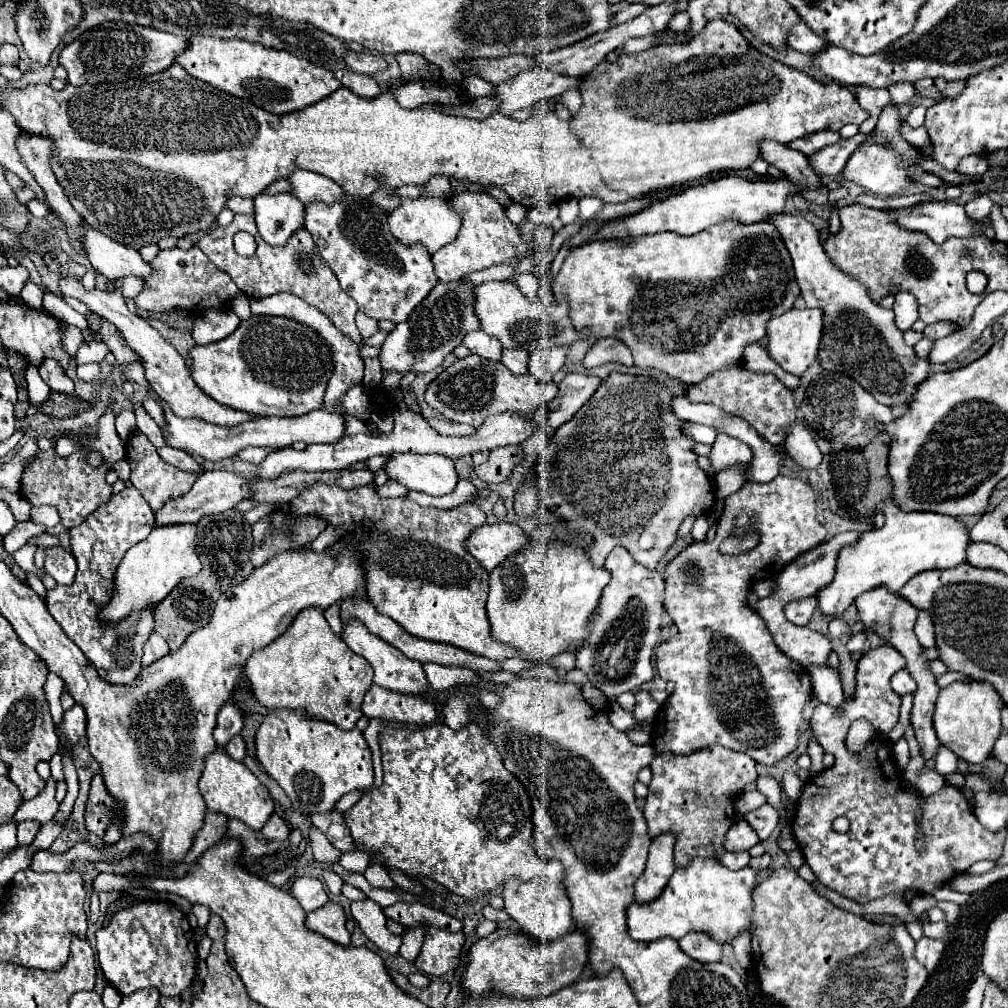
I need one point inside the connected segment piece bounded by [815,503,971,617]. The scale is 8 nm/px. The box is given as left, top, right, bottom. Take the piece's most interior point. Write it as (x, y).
(908, 543)

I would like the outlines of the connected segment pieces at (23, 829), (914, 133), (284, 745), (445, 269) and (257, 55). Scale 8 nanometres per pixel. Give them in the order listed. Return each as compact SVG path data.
M23 821L19 827L17 827L17 841L21 847L27 847L31 845L31 841L35 839L37 831L41 829L41 825L37 821Z
M903 121L901 135L903 135L903 137L905 137L905 139L911 143L911 145L915 145L915 147L923 149L923 153L931 157L931 141L929 141L927 131L925 131L923 127L919 127L919 129L911 129L911 127L909 127L909 125Z
M273 709L263 717L255 735L257 761L281 785L291 799L293 811L303 817L333 811L337 801L355 789L373 785L369 745L359 729L341 729L333 723L313 719L305 711Z
M461 193L457 197L451 197L451 207L463 217L461 231L457 239L445 247L441 247L433 255L435 273L439 281L451 281L461 279L467 273L483 271L491 265L507 263L519 253L531 253L531 249L525 245L525 241L519 237L519 229L505 217L505 209L497 203L495 197L489 193Z
M191 37L189 47L177 57L177 63L187 69L199 81L213 85L225 93L247 99L269 113L293 113L309 107L331 93L341 83L331 71L299 59L287 51L267 49L259 43L247 43L239 39L213 39L213 37Z

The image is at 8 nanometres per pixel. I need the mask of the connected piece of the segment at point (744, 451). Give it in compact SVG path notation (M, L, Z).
M717 435L709 459L711 459L713 469L721 471L721 469L727 469L729 465L735 465L735 463L747 463L753 459L753 455L745 443L731 439L731 437Z

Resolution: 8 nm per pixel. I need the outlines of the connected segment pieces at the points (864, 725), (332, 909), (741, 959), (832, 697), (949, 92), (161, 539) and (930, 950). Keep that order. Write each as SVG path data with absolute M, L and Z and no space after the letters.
M867 721L853 723L849 729L849 735L847 735L847 747L851 751L861 751L863 745L867 743L867 739L871 737L871 733L873 733L873 727Z
M329 901L323 907L307 913L305 925L311 931L315 931L315 933L339 943L339 945L349 945L349 931L345 927L347 915L339 903Z
M741 933L739 937L735 937L731 945L733 945L739 967L743 971L749 971L751 969L751 937L749 937L749 933Z
M807 667L807 673L811 677L813 693L821 703L839 707L845 701L843 693L841 693L841 681L839 681L839 675L835 669L831 669L831 667Z
M935 79L935 87L943 97L959 97L963 93L965 81L945 81L945 79Z
M195 523L163 525L163 527L155 527L145 541L133 545L125 553L115 573L113 599L99 613L99 617L103 621L119 621L135 609L145 609L153 603L163 601L171 593L171 589L181 583L181 579L197 575L201 571L201 561L195 549L195 535L197 535Z
M921 937L917 941L917 949L915 949L915 959L927 969L933 971L939 963L943 955L943 941L937 939L929 939L929 937Z

